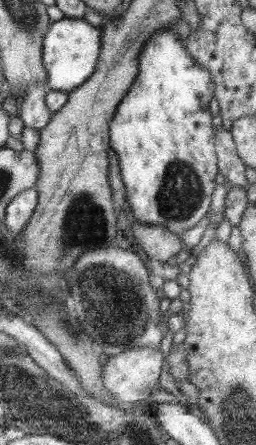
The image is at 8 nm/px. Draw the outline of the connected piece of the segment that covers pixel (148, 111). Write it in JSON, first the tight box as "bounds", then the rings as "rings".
{"bounds":[108,28,217,234],"rings":[[[173,28],[160,30],[151,36],[140,54],[139,67],[136,80],[120,102],[111,122],[108,132],[111,148],[119,157],[126,199],[136,220],[161,225],[172,233],[182,234],[209,212],[211,194],[215,190],[217,158],[209,102],[215,95],[216,83],[212,74],[192,58],[188,47],[184,46],[182,38]]]}

